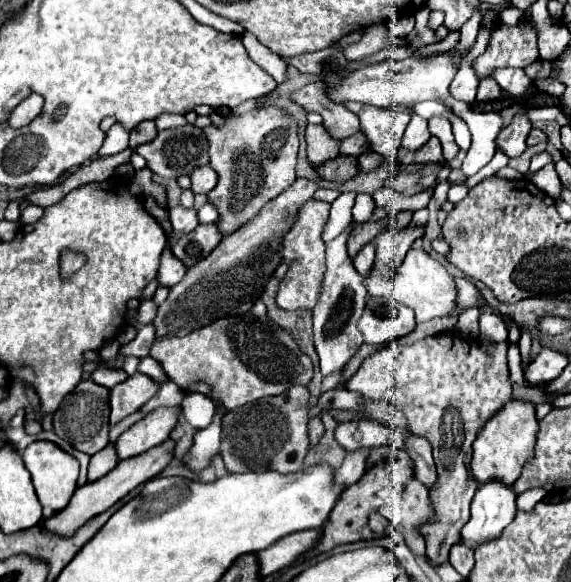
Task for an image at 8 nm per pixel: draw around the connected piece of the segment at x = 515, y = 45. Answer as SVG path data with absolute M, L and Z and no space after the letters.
M522 20L516 26L496 24L486 52L474 62L476 76L490 76L494 68L516 66L524 68L538 60L538 46L536 46L536 30L534 24Z

